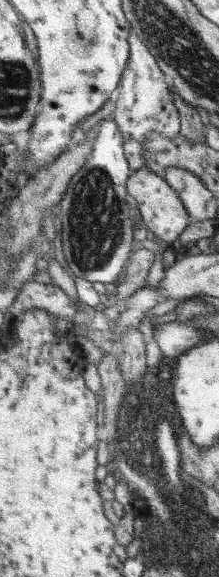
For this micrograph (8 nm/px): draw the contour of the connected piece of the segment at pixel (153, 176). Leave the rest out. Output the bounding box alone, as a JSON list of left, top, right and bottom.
[128,165,193,243]

